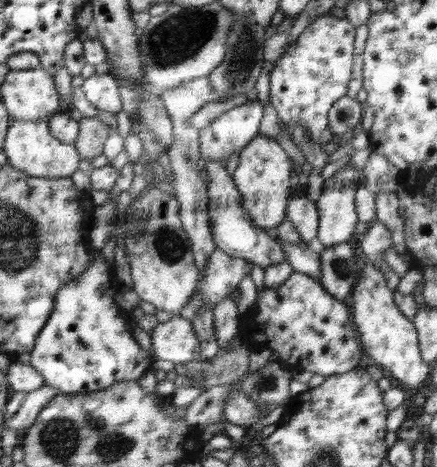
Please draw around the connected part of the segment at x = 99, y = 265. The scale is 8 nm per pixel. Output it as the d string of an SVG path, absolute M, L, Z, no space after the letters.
M101 251L95 253L79 278L59 288L54 313L47 318L42 333L35 340L34 349L30 351L30 364L44 377L47 386L57 389L61 394L93 394L122 382L139 380L152 367L155 360L152 351L142 349L133 337L132 328L135 322L132 311L124 310L115 301L115 296L121 292L114 266L107 264Z

